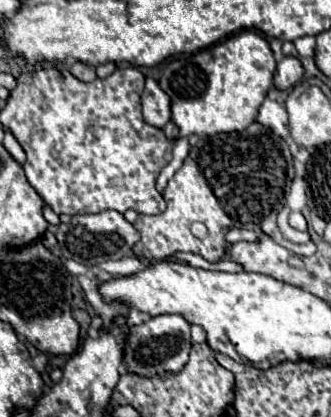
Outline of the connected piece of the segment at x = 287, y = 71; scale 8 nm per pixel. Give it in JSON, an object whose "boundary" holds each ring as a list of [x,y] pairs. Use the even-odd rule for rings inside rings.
{"boundary":[[[285,57],[279,65],[277,65],[277,71],[275,71],[275,87],[279,91],[285,91],[285,89],[291,89],[299,79],[303,77],[303,67],[299,63],[299,59],[295,57]]]}

